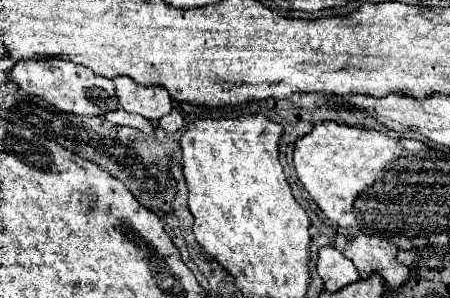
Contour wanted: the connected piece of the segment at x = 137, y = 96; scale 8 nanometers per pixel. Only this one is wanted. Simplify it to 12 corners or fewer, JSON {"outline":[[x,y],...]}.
{"outline":[[115,77],[121,109],[157,121],[171,111],[163,87]]}

